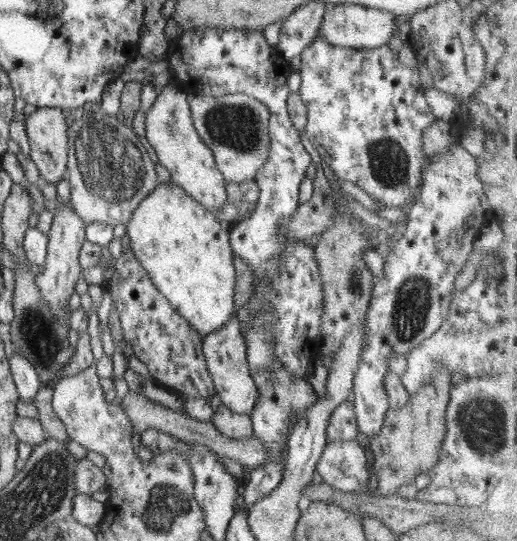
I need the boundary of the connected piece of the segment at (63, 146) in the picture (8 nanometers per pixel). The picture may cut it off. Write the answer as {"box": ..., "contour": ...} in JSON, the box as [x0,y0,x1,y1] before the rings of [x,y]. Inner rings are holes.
{"box":[25,108,69,184],"contour":[[[38,108],[25,120],[30,159],[41,173],[43,182],[58,184],[67,173],[69,119],[61,108]]]}

